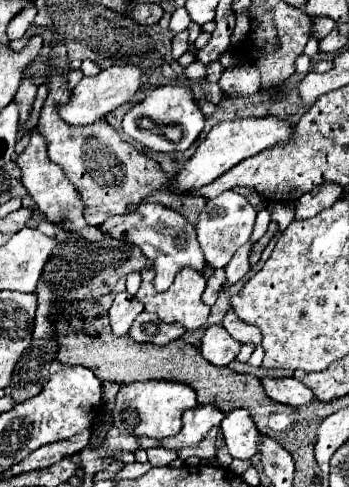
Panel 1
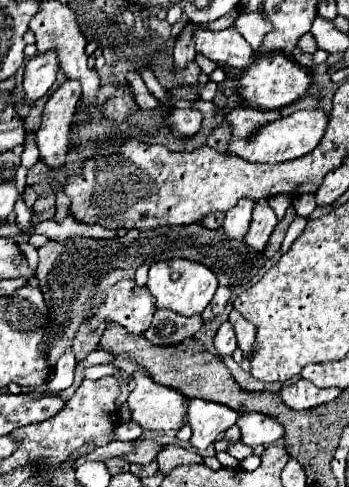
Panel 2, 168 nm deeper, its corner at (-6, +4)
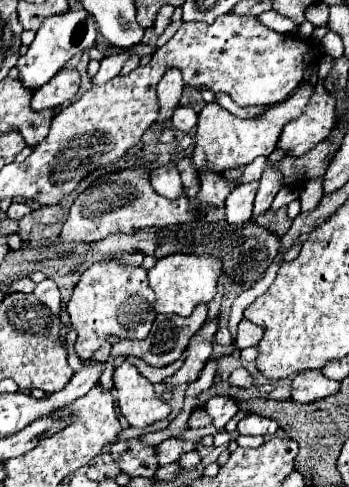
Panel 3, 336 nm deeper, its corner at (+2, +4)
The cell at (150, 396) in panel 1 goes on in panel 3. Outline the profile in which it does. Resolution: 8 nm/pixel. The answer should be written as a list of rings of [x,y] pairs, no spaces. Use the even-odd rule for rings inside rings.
[[[122,362],[120,368],[114,370],[114,388],[118,392],[118,406],[122,410],[122,416],[128,420],[130,426],[136,428],[146,428],[158,420],[164,420],[170,414],[170,406],[156,398],[152,382],[148,382],[132,364]]]

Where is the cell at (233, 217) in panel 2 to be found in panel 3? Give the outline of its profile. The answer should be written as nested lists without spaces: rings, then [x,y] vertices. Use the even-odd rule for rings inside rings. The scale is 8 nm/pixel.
[[[258,182],[240,184],[238,188],[232,190],[232,194],[226,200],[226,222],[228,224],[242,224],[250,220],[256,190],[258,190]]]

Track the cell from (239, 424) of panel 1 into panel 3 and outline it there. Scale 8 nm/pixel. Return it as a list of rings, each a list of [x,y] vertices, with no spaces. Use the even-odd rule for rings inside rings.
[[[248,414],[238,422],[238,432],[246,436],[264,436],[270,438],[278,430],[278,424],[272,418],[264,418],[258,414]]]

